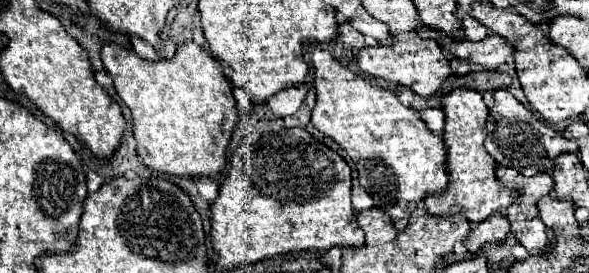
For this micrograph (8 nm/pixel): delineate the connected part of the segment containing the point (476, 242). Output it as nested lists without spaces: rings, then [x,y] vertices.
[[[494,213],[494,215],[490,215],[490,219],[472,227],[472,233],[464,241],[464,245],[472,255],[476,255],[476,253],[480,253],[480,249],[484,245],[504,241],[508,237],[508,233],[510,233],[510,223],[508,223],[506,215],[504,213]]]

